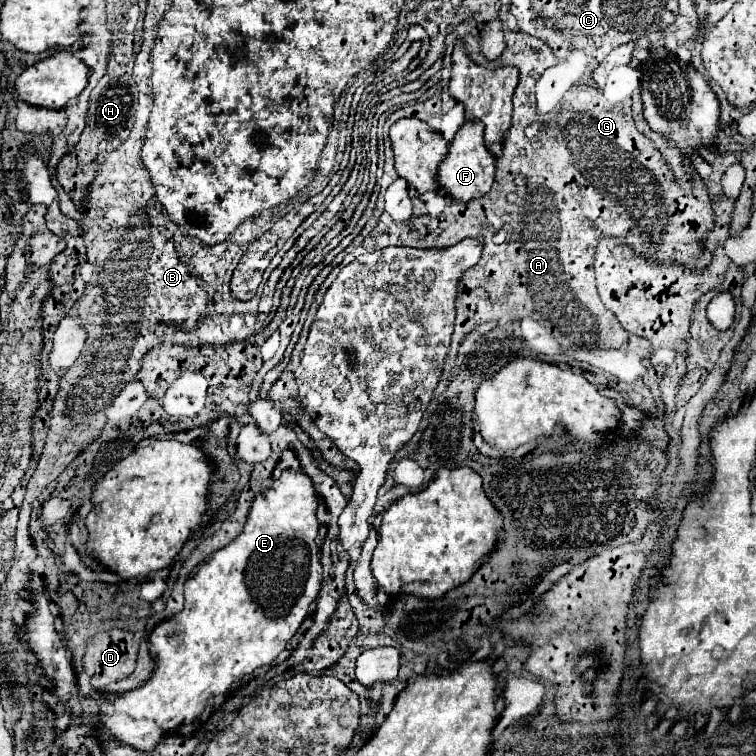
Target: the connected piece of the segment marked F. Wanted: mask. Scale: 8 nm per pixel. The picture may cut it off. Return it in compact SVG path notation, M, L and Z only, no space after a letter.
M464 124L450 142L446 160L442 160L442 164L438 166L438 174L436 174L438 188L444 190L446 196L458 202L470 202L474 198L482 198L492 188L494 168L496 168L494 162L496 158L492 156L492 152L488 152L482 140L482 128L472 128L472 124Z

